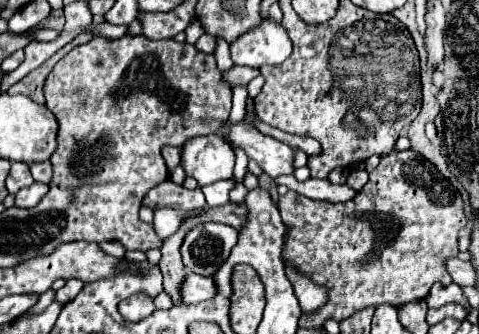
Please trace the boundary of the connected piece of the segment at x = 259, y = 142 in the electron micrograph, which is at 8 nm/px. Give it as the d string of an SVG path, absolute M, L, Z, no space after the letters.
M225 122L223 126L231 128L231 144L241 146L247 152L247 156L257 160L263 172L269 174L271 178L295 172L295 166L293 166L295 150L291 146L261 134L257 128L247 126L245 122L239 122L239 124Z

